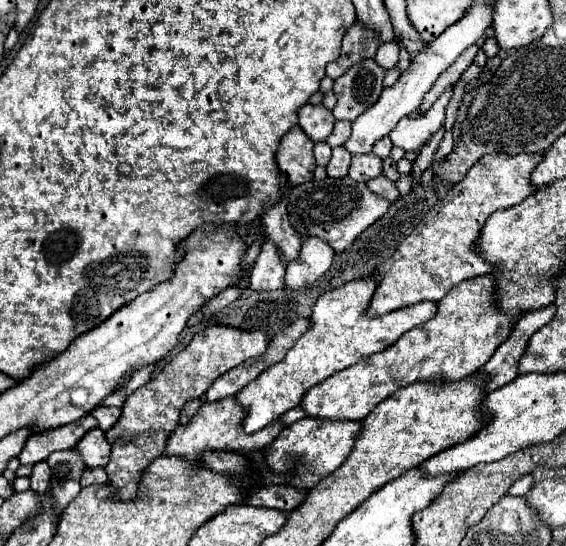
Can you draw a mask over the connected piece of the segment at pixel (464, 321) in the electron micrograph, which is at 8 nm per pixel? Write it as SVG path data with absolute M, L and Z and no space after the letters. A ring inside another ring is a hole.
M489 274L457 284L443 300L437 302L437 314L431 320L411 328L383 352L361 358L359 364L353 364L311 388L311 392L303 396L303 412L309 418L319 420L361 422L381 400L389 398L399 388L415 382L451 384L461 378L469 378L493 356L497 346L507 340L513 328L513 318L491 304L493 288L495 282Z

